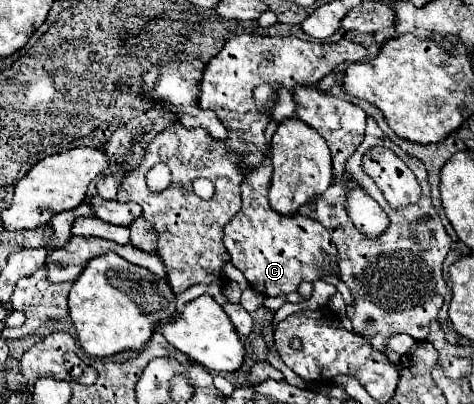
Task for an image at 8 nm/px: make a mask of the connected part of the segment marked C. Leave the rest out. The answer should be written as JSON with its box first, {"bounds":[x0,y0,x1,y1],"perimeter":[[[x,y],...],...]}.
{"bounds":[223,158,337,296],"perimeter":[[[265,158],[257,168],[245,172],[245,178],[241,182],[243,206],[239,214],[225,226],[223,234],[223,244],[231,256],[233,266],[237,266],[245,274],[253,290],[265,296],[277,296],[281,292],[291,294],[303,280],[319,280],[323,276],[321,268],[327,268],[331,274],[337,274],[337,266],[333,262],[327,264],[321,254],[321,250],[325,250],[329,258],[337,256],[329,232],[311,218],[305,218],[301,214],[283,216],[269,206],[267,188],[271,172],[271,158]]]}

